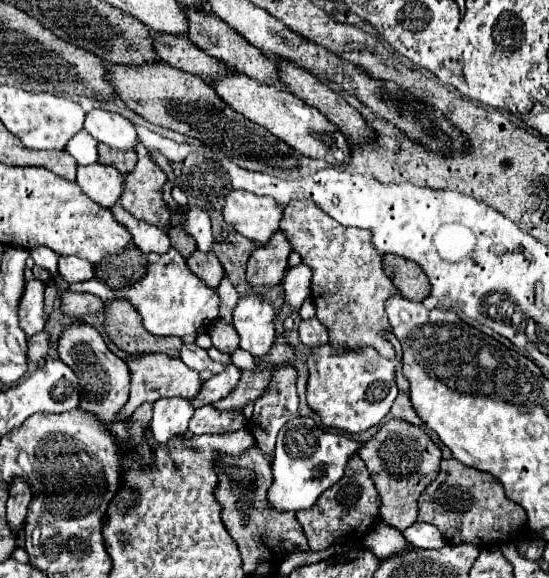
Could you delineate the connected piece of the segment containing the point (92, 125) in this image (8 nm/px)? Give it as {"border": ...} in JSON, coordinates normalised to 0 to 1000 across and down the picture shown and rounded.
{"border":[[[173,187],[158,197],[151,225],[162,228],[177,246],[188,246],[213,260],[246,263],[253,249],[246,218],[220,197],[209,197],[188,187]]]}

